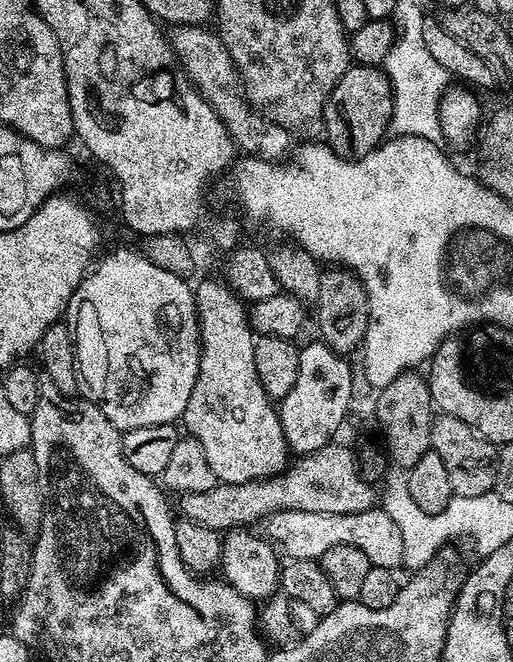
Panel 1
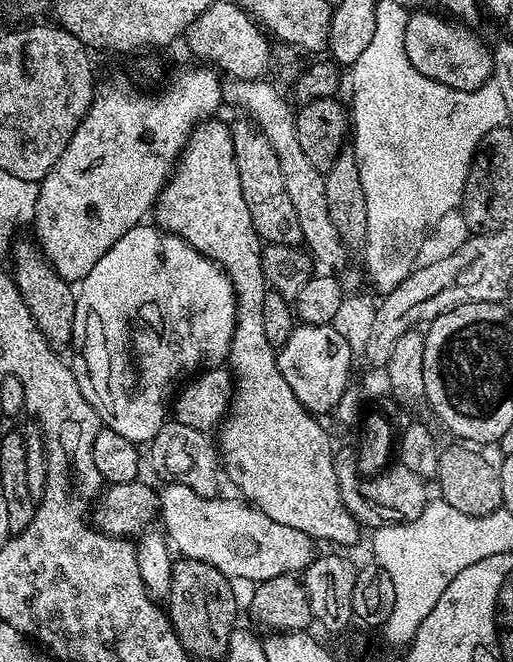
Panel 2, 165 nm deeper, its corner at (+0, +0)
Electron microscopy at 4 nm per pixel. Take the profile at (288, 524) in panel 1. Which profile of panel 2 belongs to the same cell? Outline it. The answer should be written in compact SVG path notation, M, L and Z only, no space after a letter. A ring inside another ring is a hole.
M175 482L166 484L158 492L158 514L164 518L163 531L171 547L177 553L180 551L181 557L202 560L236 582L261 582L288 573L300 574L312 563L314 540L302 530L274 522L274 518L243 499L212 499L202 497L190 486Z

